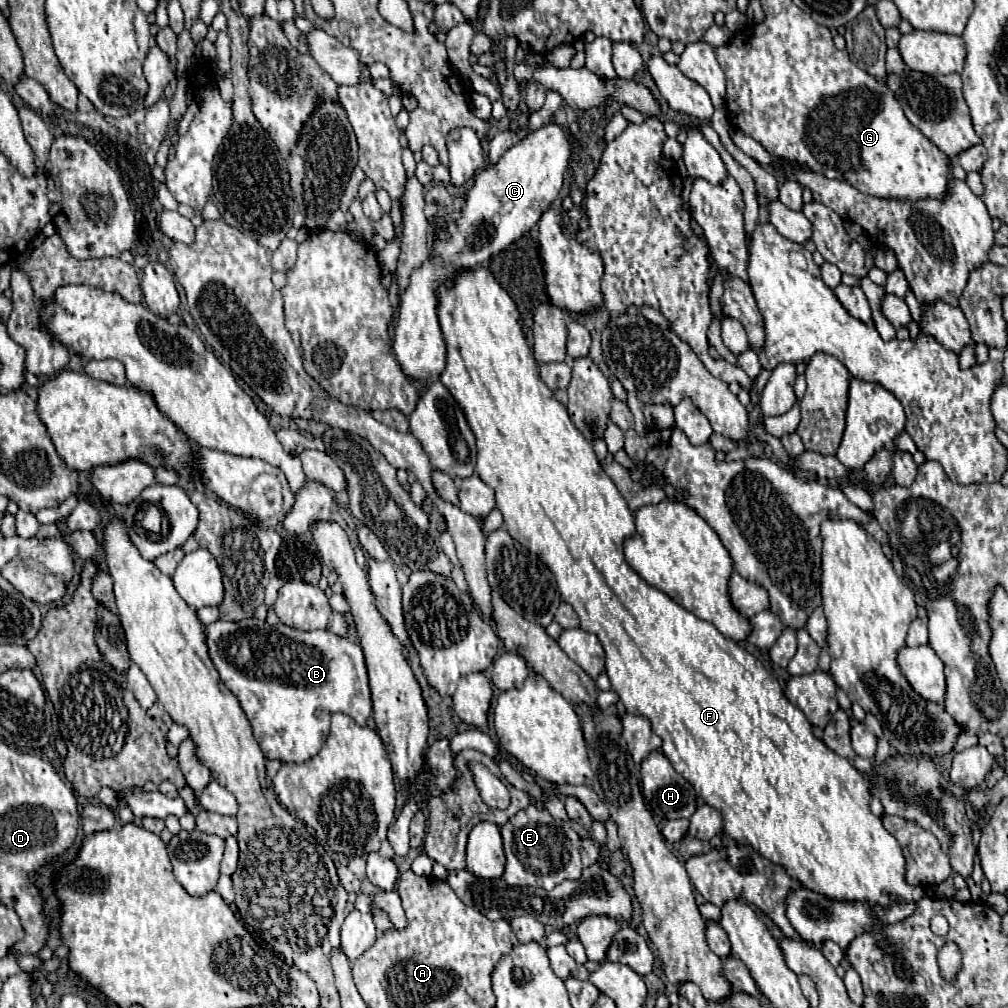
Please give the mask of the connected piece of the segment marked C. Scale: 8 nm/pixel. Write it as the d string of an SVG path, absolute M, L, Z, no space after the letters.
M547 123L513 145L495 165L475 175L475 185L469 189L461 211L451 211L447 215L447 231L453 235L451 243L433 243L429 259L413 271L407 291L401 295L393 351L401 371L409 379L427 381L431 375L441 375L447 363L445 341L437 321L437 287L451 287L459 269L477 267L529 231L559 195L569 159L569 135L561 125Z

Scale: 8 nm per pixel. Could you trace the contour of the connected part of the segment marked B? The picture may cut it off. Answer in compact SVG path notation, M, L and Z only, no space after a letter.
M227 621L205 625L205 641L209 657L221 675L221 681L239 699L239 705L245 711L253 735L261 745L265 757L279 759L283 763L305 763L313 755L317 755L327 741L329 721L333 713L345 713L353 717L357 725L367 725L367 719L373 711L367 667L359 643L347 637L339 637L331 631L297 631L285 625L281 629L283 631L279 635L287 637L293 657L289 677L281 681L249 677L221 655L221 641L231 635Z

